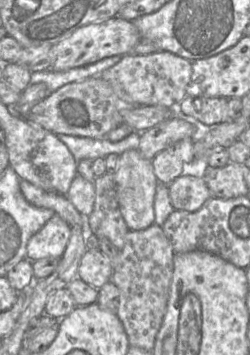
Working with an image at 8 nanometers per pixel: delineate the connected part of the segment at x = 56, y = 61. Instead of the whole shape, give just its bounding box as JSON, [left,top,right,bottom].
[50,16,141,71]

